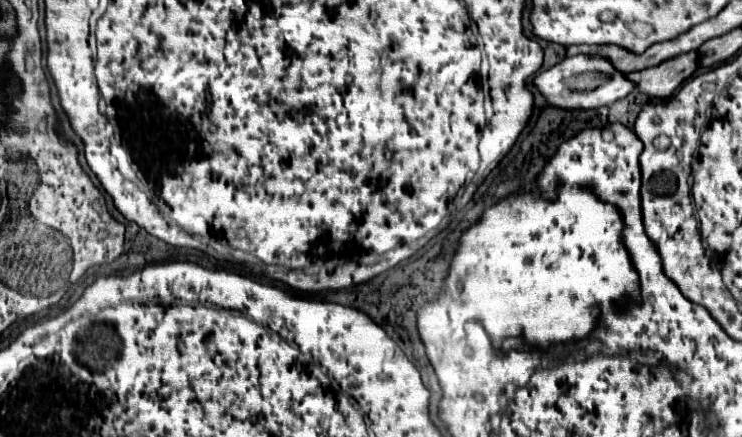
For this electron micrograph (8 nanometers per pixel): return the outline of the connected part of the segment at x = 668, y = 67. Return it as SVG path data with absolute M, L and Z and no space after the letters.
M699 51L683 53L681 57L673 57L661 65L633 71L629 77L637 83L639 91L647 95L667 97L671 95L685 79L689 79L699 67Z

